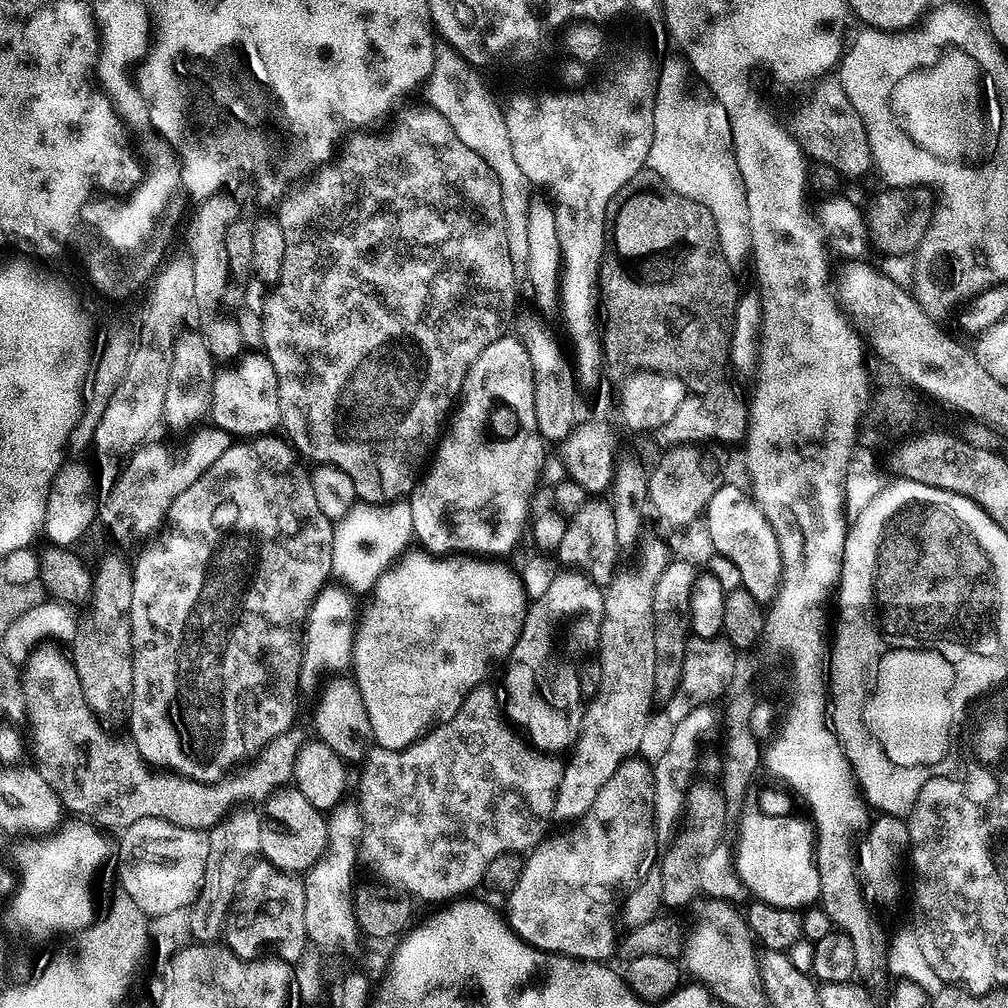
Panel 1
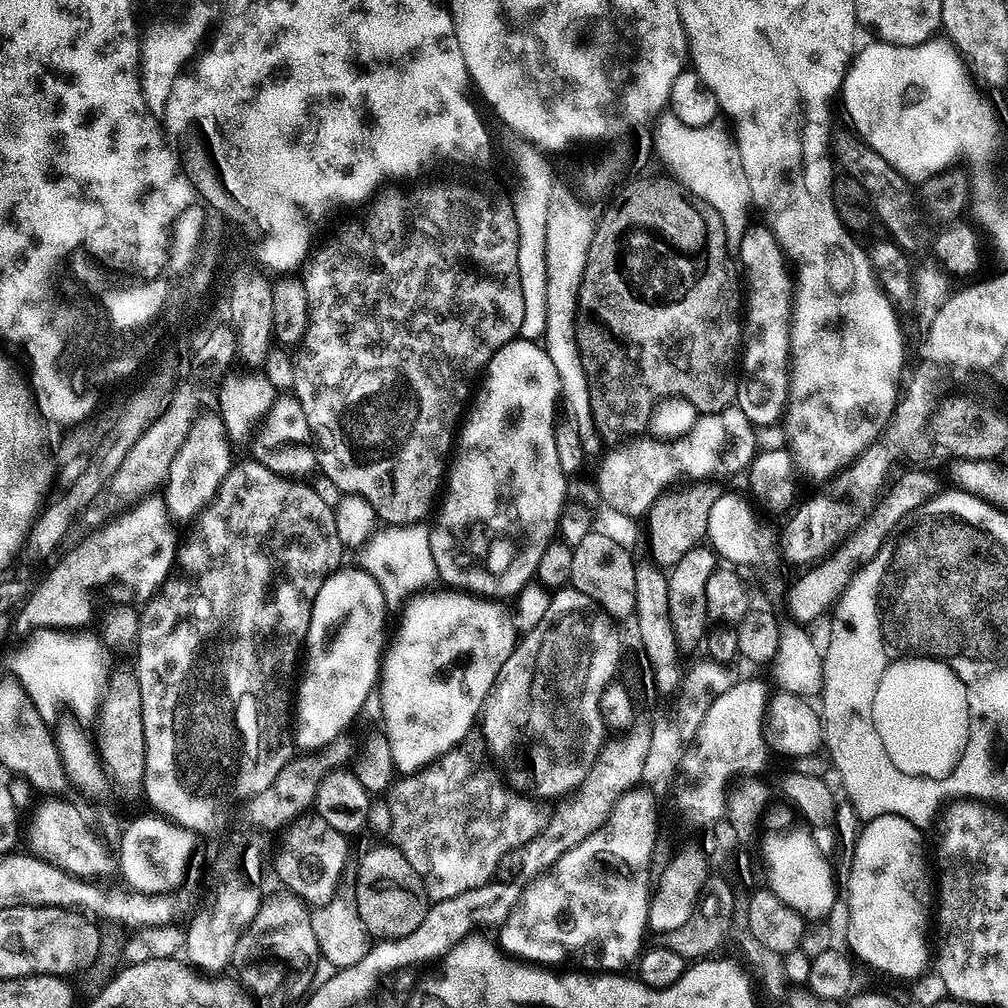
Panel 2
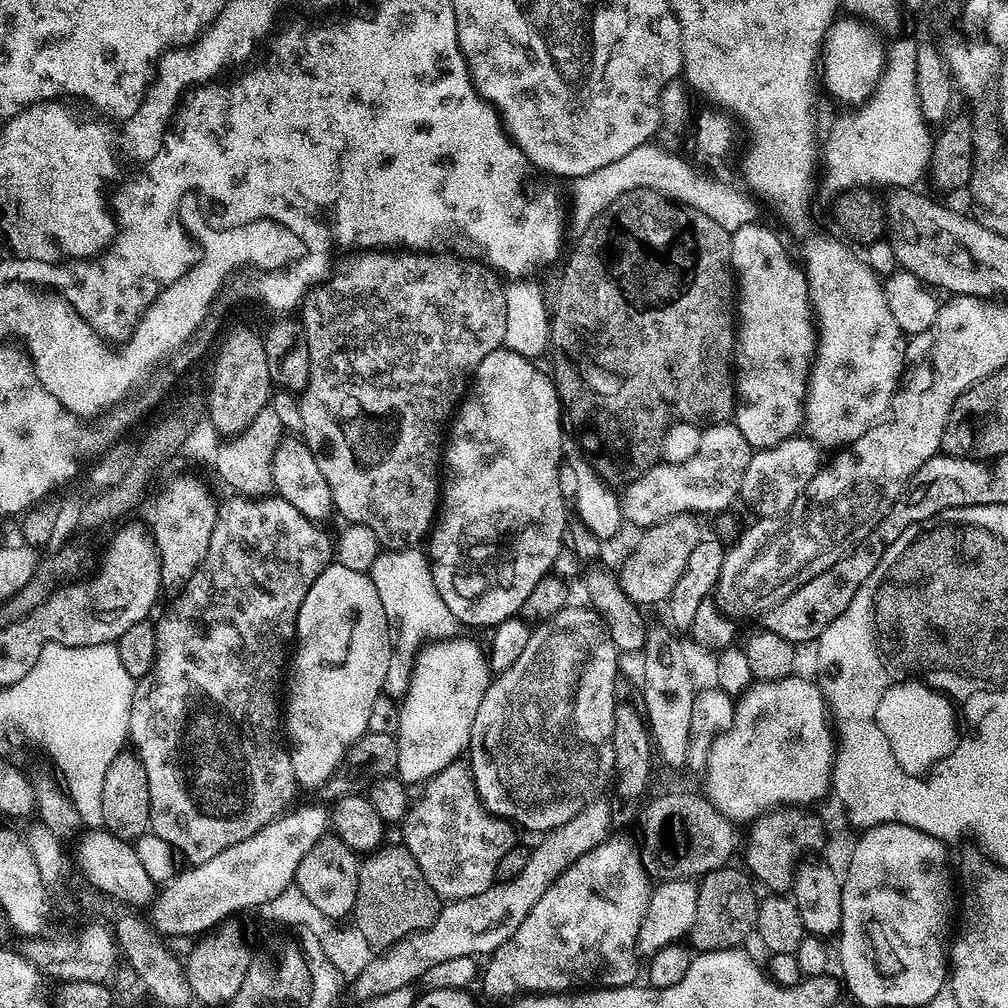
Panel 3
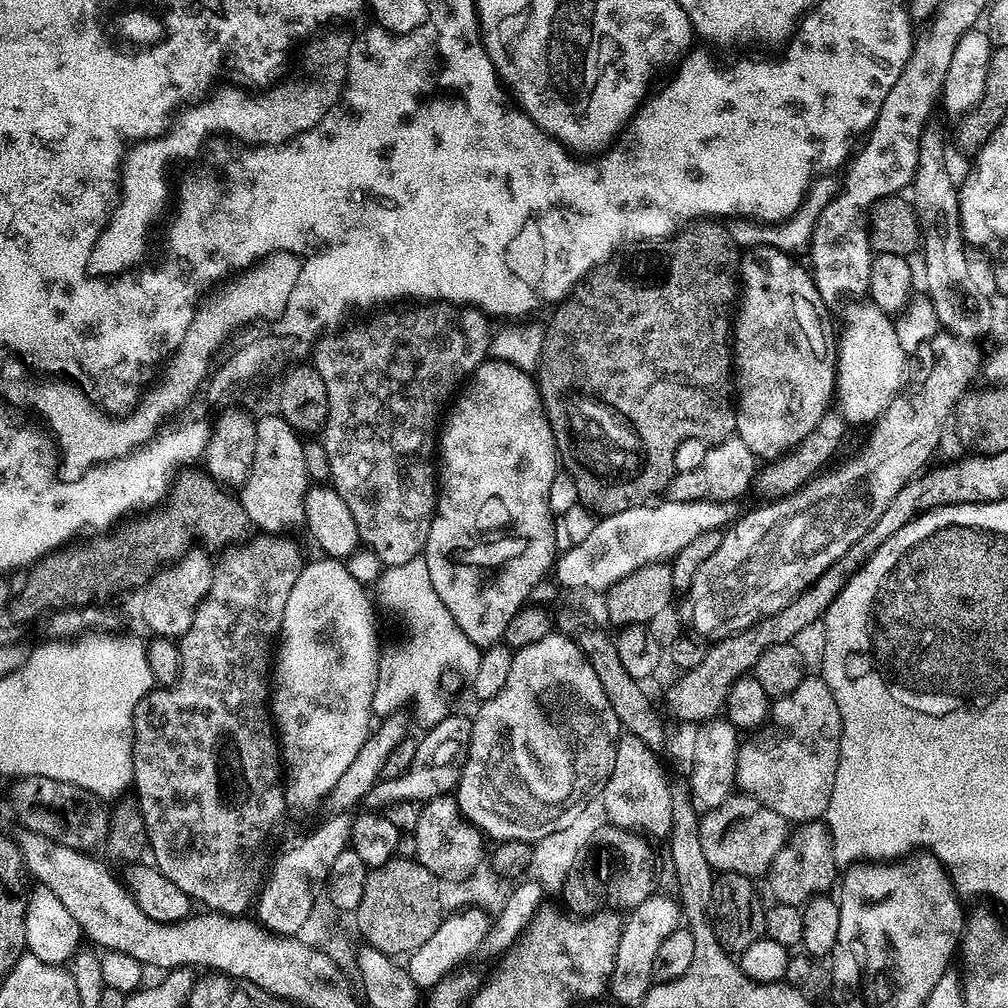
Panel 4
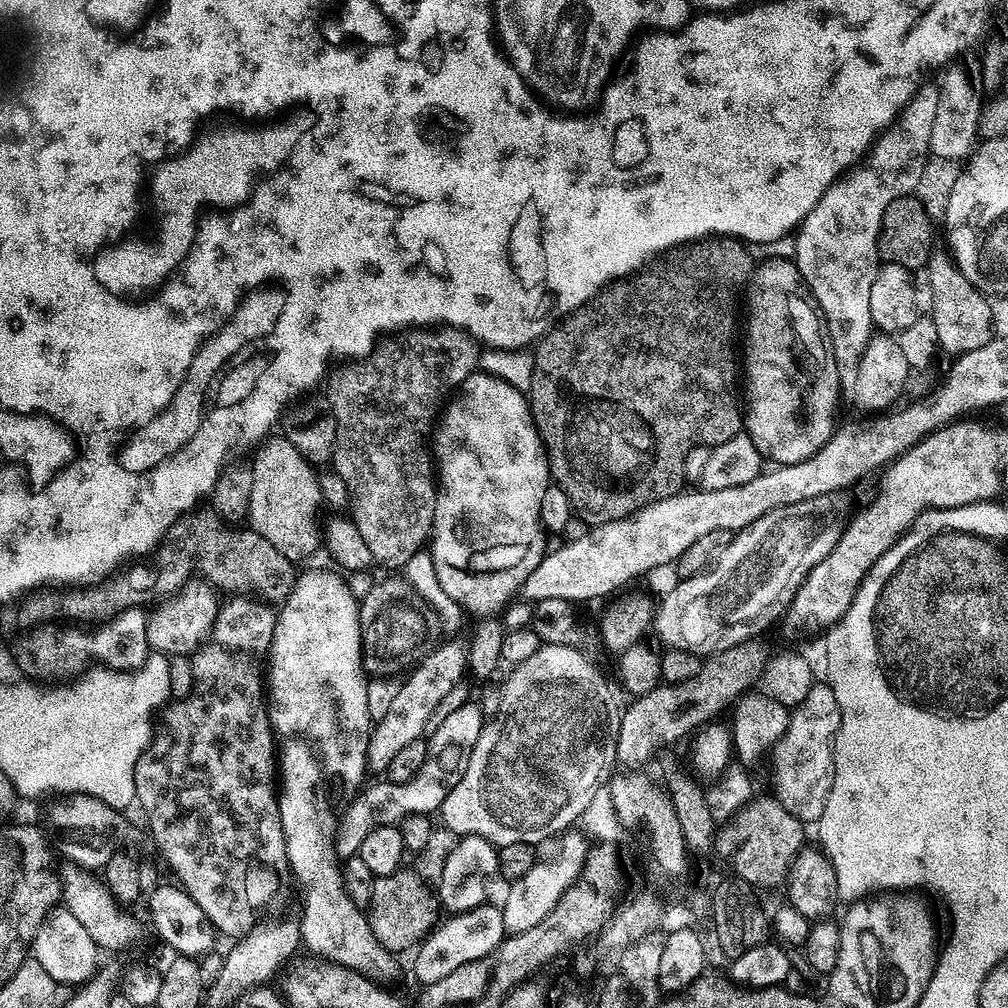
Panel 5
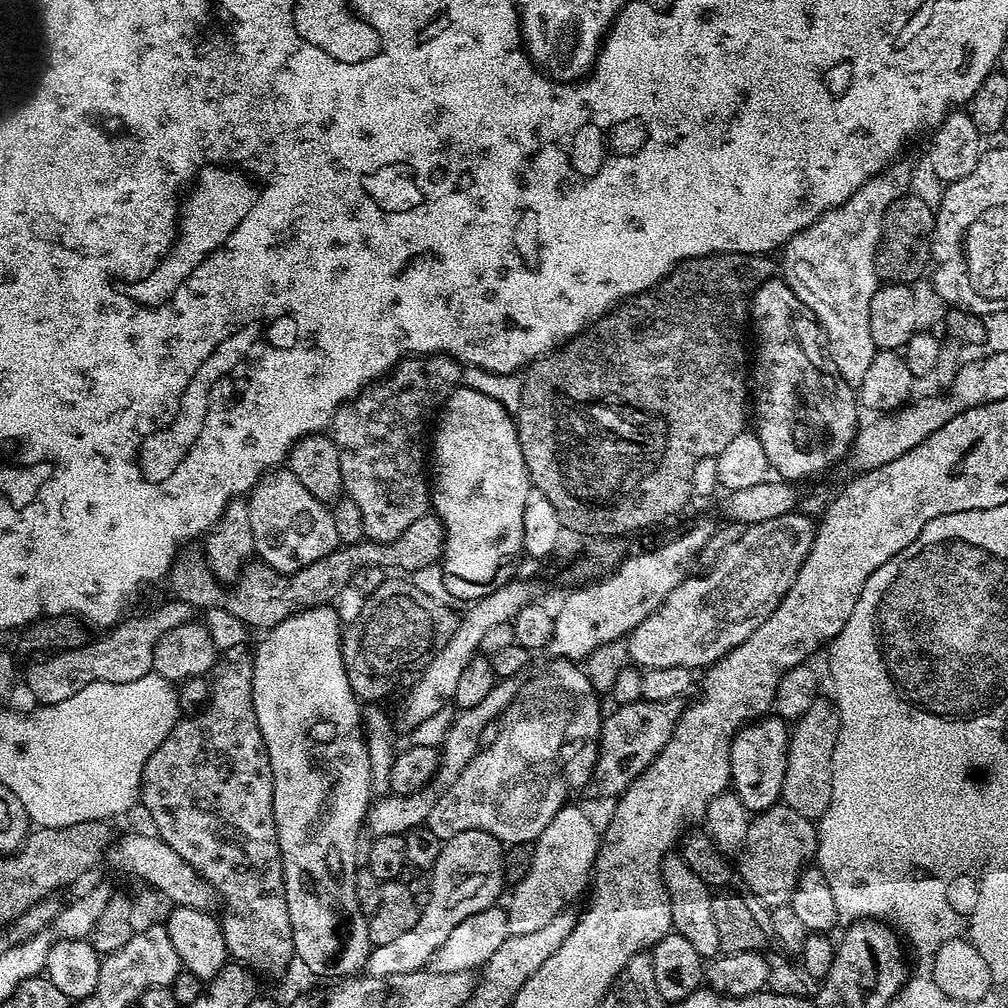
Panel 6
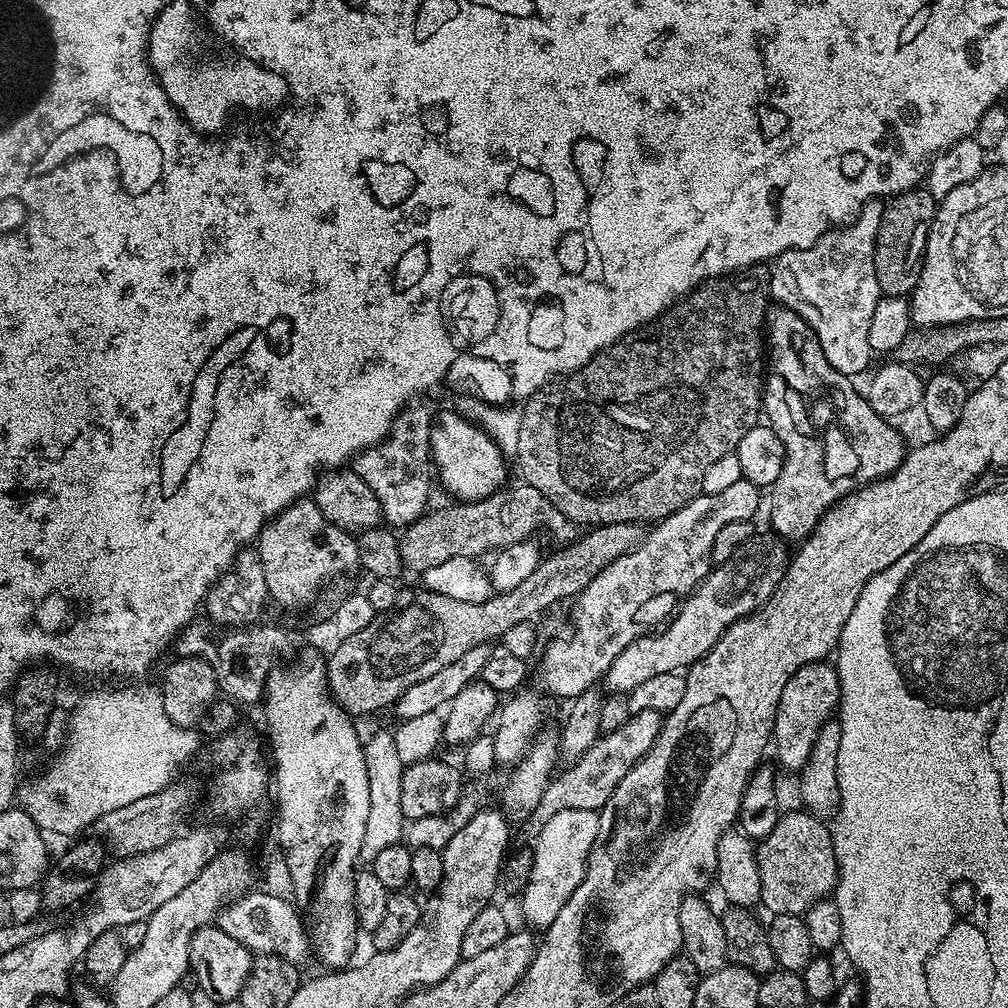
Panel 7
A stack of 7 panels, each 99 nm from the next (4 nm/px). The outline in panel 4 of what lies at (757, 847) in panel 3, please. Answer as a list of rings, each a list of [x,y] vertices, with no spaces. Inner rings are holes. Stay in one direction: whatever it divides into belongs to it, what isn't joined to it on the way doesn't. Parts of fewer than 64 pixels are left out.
[[[823,821],[797,825],[782,850],[775,855],[767,874],[768,890],[777,904],[801,907],[815,895],[827,893],[835,885],[840,866],[834,858],[833,838]]]

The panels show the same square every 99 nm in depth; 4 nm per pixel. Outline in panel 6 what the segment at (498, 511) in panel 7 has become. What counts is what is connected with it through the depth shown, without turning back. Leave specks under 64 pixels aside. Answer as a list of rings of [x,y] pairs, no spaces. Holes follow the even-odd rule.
[[[429,514],[414,522],[414,526],[410,526],[410,530],[406,530],[394,542],[376,544],[365,539],[358,544],[345,544],[335,552],[326,554],[326,558],[318,558],[318,562],[297,572],[279,572],[263,562],[249,563],[231,586],[221,583],[203,551],[184,550],[177,555],[172,571],[166,577],[166,584],[172,587],[171,595],[177,600],[184,600],[200,610],[224,608],[236,615],[249,629],[267,630],[278,626],[278,622],[290,618],[295,612],[301,612],[303,608],[331,605],[339,592],[351,585],[352,579],[363,568],[401,568],[404,571],[401,573],[415,574],[431,564],[439,565],[444,554],[444,541],[444,523],[435,514]]]

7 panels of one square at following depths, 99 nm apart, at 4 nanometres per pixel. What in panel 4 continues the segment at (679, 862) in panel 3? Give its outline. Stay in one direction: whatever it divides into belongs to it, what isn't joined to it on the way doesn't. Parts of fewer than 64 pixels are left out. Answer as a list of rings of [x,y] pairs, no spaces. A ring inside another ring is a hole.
[[[733,794],[722,806],[703,813],[700,817],[702,854],[717,873],[733,872],[753,878],[763,877],[782,850],[790,835],[789,821],[752,796]]]

